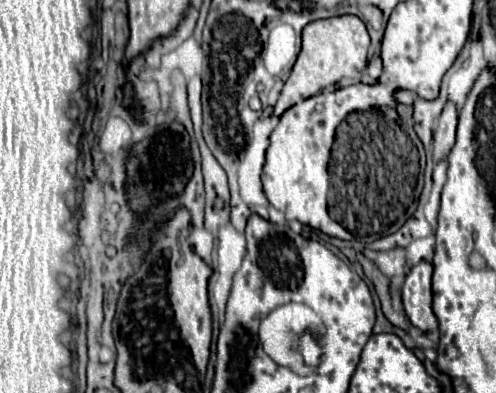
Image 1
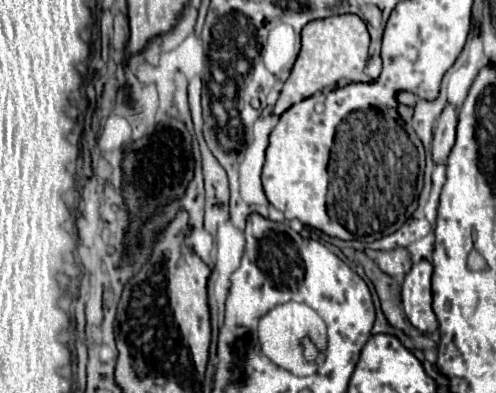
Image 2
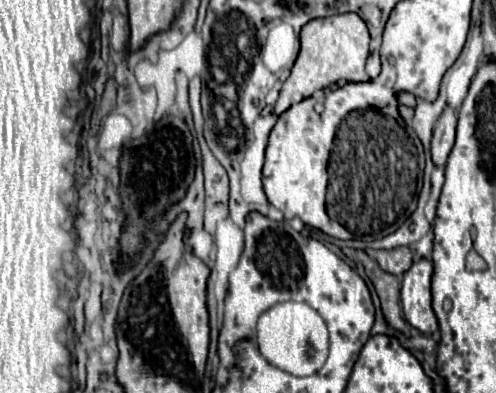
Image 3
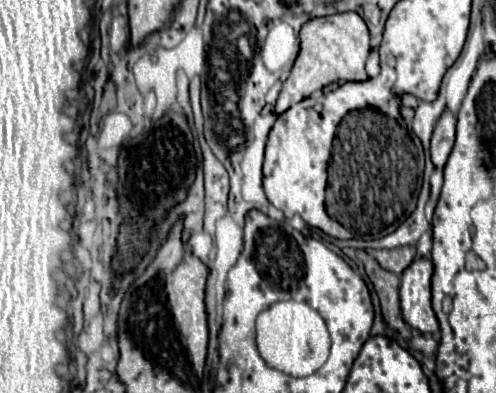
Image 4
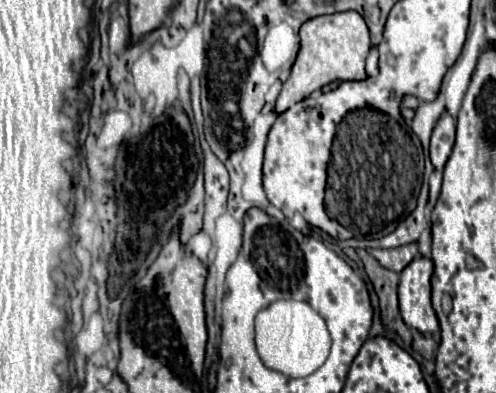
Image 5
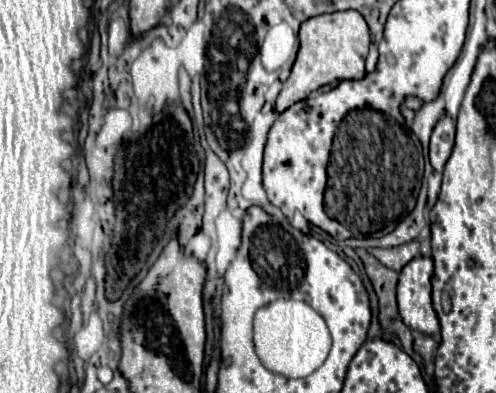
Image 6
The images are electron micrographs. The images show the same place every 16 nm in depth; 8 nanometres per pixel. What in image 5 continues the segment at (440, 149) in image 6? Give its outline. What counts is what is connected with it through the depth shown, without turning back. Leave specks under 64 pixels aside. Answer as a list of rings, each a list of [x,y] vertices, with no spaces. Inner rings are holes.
[[[444,112],[444,116],[438,120],[434,132],[432,132],[432,140],[430,140],[430,162],[434,166],[434,170],[442,172],[452,146],[454,146],[454,132],[456,132],[456,120]]]

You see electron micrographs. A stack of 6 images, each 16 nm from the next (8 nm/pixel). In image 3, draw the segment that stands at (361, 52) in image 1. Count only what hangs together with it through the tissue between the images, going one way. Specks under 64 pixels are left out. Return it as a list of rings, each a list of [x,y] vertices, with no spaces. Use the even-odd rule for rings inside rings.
[[[346,12],[346,14],[326,16],[320,20],[310,20],[308,24],[302,26],[300,42],[302,42],[300,54],[296,58],[292,74],[288,76],[288,80],[284,82],[284,86],[280,90],[280,98],[274,108],[274,112],[278,116],[282,112],[286,112],[292,104],[312,96],[316,90],[322,90],[334,82],[366,80],[364,62],[370,54],[370,34],[368,34],[364,20],[358,14]]]

